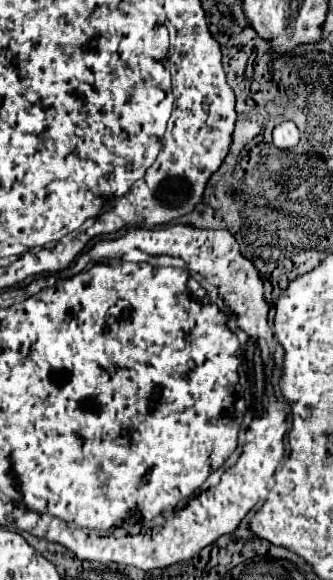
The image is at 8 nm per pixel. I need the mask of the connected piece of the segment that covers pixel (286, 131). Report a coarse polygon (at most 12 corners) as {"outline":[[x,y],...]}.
{"outline":[[292,120],[274,128],[274,146],[290,150],[298,144],[298,128]]}

